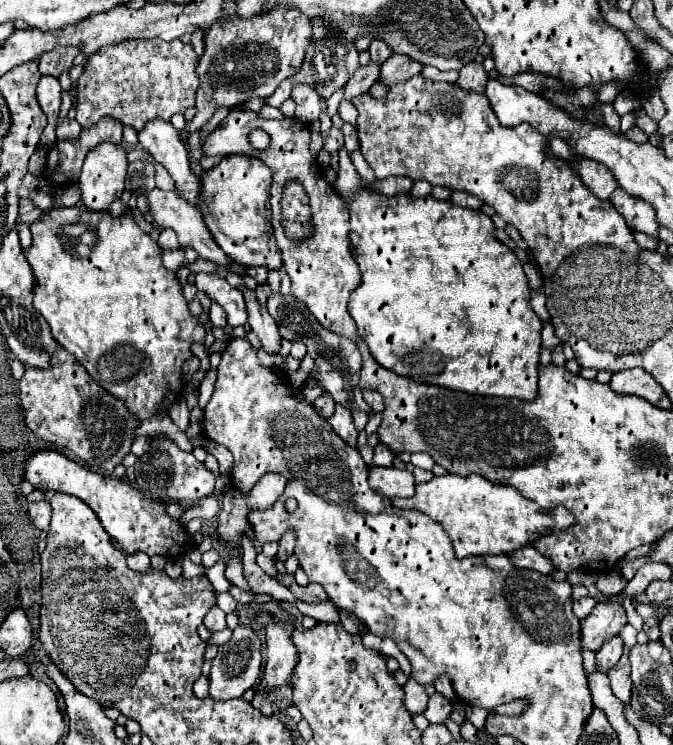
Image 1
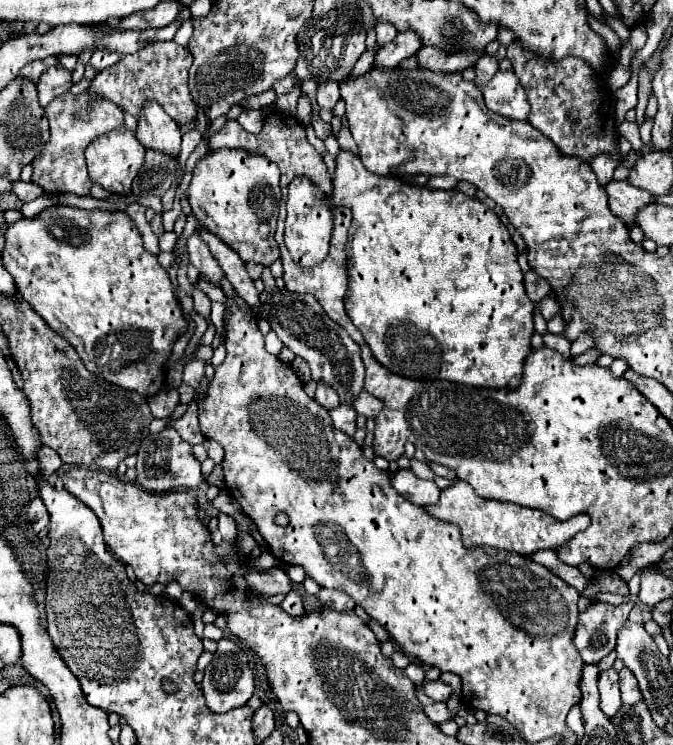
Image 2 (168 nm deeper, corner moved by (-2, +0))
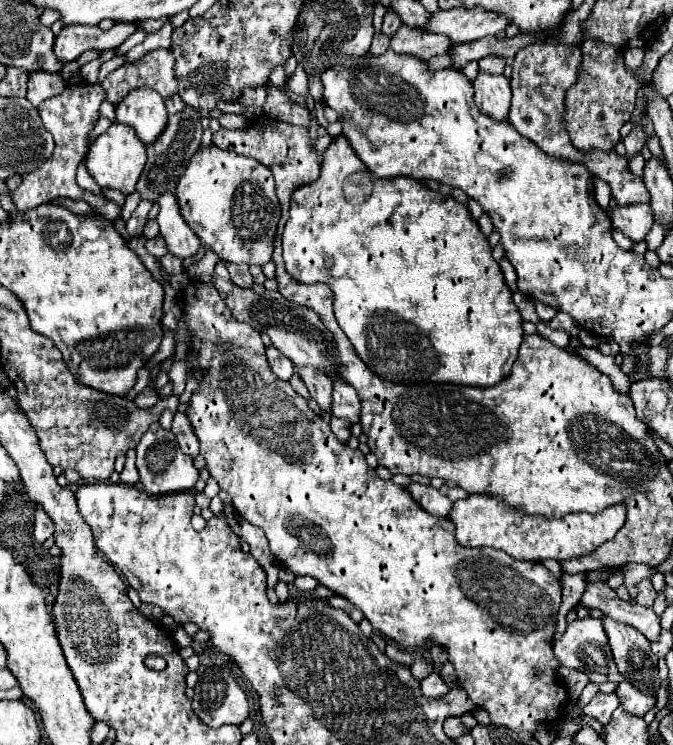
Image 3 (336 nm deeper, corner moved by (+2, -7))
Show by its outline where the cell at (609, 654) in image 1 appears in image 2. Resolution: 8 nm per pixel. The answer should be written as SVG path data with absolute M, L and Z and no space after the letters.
M609 669L599 675L599 693L601 693L601 711L609 717L615 715L621 707L621 693L619 693L619 677L615 669Z

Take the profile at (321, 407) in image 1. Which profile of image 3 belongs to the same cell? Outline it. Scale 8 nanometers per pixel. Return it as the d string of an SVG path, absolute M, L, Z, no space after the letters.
M295 368L295 374L301 376L311 398L323 410L323 416L329 416L331 414L331 392L333 392L331 378L319 370L313 370L313 368Z

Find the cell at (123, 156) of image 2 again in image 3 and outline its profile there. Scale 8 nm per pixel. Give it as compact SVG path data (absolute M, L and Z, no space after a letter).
M113 122L109 130L105 130L91 146L85 158L85 166L89 170L89 174L93 176L93 180L101 186L101 188L111 188L111 190L119 190L123 194L131 194L135 192L135 184L145 168L145 146L143 142L139 142L139 138L135 136L135 132L129 126L117 124Z

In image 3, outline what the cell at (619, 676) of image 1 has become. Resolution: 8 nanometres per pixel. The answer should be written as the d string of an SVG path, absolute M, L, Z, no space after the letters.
M623 680L615 694L619 696L619 702L621 706L629 712L629 714L635 714L635 716L643 716L647 710L651 710L655 706L655 698L653 696L647 696L647 694L641 694L635 686L631 686L627 680Z

